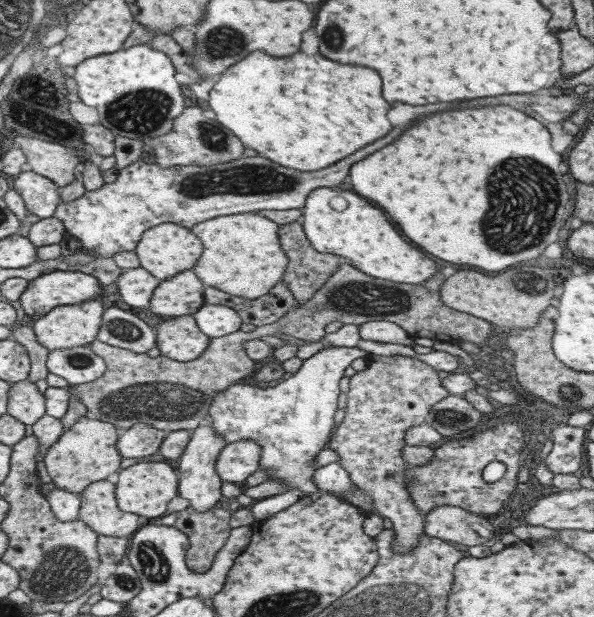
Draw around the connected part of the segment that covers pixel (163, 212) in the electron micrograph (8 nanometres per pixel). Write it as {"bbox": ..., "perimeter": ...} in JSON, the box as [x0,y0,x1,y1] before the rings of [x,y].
{"bbox":[52,140,376,258],"perimeter":[[[376,140],[328,168],[308,172],[286,168],[260,156],[244,155],[210,166],[160,168],[158,164],[150,163],[143,153],[130,166],[118,170],[113,182],[103,183],[96,190],[85,190],[82,196],[70,202],[60,201],[52,217],[62,222],[64,234],[76,239],[84,251],[93,256],[112,258],[116,252],[134,250],[140,235],[160,223],[190,228],[217,216],[255,210],[301,210],[310,191],[318,187],[338,188],[350,164],[368,156],[374,148]]]}

